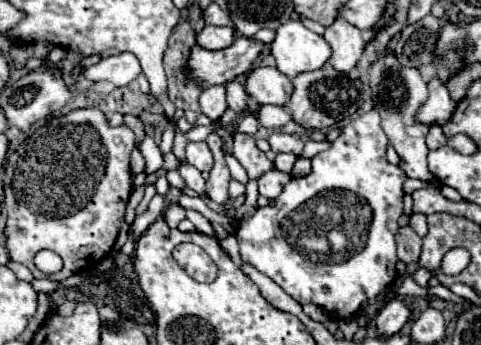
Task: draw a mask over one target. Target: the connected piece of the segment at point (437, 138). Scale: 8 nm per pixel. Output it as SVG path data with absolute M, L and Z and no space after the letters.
M431 126L429 134L427 134L427 148L429 150L437 150L443 144L447 144L447 138L445 138L441 126Z

